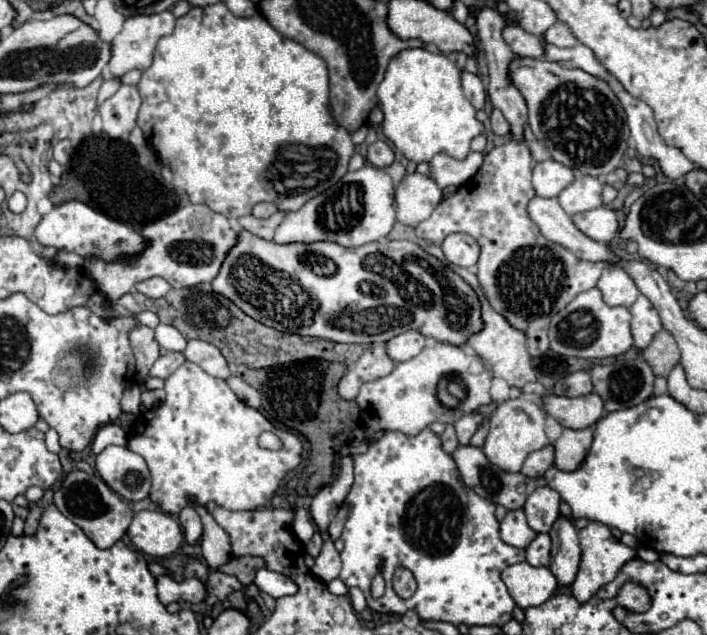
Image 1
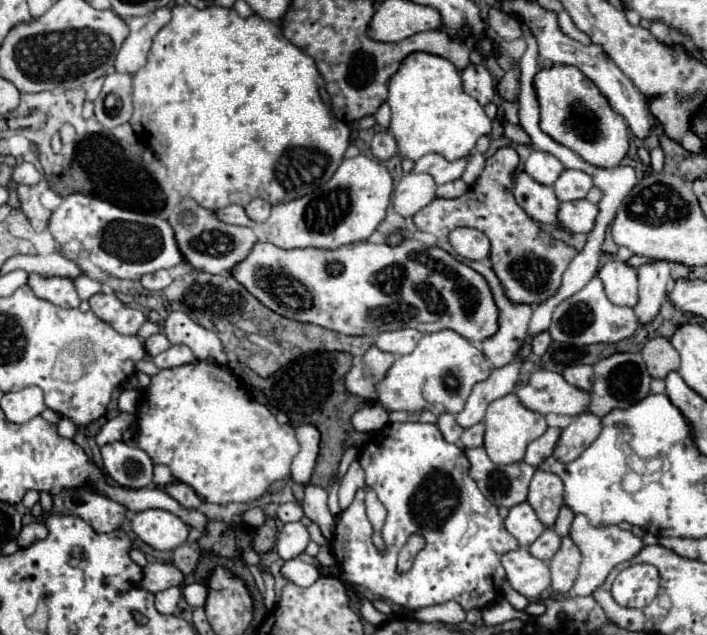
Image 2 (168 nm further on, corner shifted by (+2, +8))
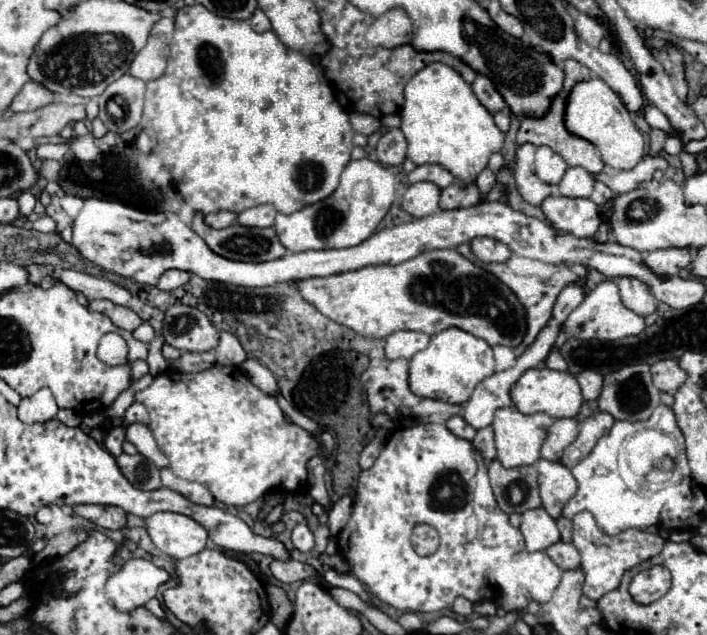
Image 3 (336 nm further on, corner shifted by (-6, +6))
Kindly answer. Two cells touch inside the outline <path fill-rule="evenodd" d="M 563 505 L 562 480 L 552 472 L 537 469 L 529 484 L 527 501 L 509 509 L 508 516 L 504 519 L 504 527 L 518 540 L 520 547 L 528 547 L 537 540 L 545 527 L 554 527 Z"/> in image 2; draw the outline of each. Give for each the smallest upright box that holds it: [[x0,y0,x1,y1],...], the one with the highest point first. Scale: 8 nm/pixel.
[[527,469,563,527],[504,501,545,547]]

